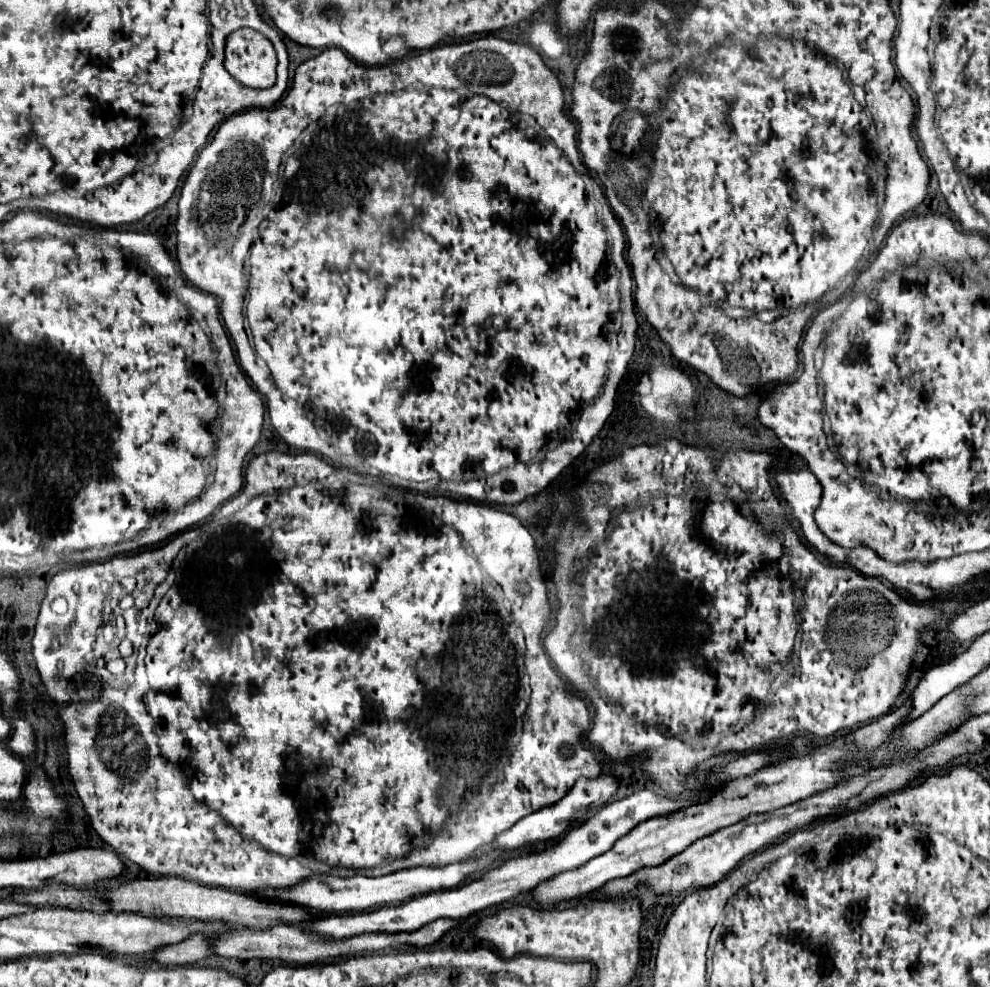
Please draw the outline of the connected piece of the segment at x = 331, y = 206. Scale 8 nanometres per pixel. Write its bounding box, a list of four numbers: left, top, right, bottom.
[176,35,638,505]

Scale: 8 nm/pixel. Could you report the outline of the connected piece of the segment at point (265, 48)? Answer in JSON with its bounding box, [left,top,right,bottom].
[224,29,276,89]

